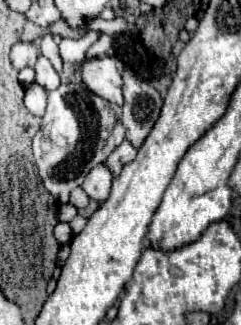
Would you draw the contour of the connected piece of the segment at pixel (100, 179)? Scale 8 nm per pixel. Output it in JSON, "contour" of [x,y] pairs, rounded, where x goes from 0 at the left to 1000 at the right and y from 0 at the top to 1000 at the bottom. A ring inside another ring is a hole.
{"contour":[[[402,508],[402,514],[386,514],[386,520],[369,526],[369,538],[353,545],[336,582],[369,600],[369,612],[427,625],[436,612],[452,612],[461,563],[469,563],[461,526],[452,526],[436,508]]]}

